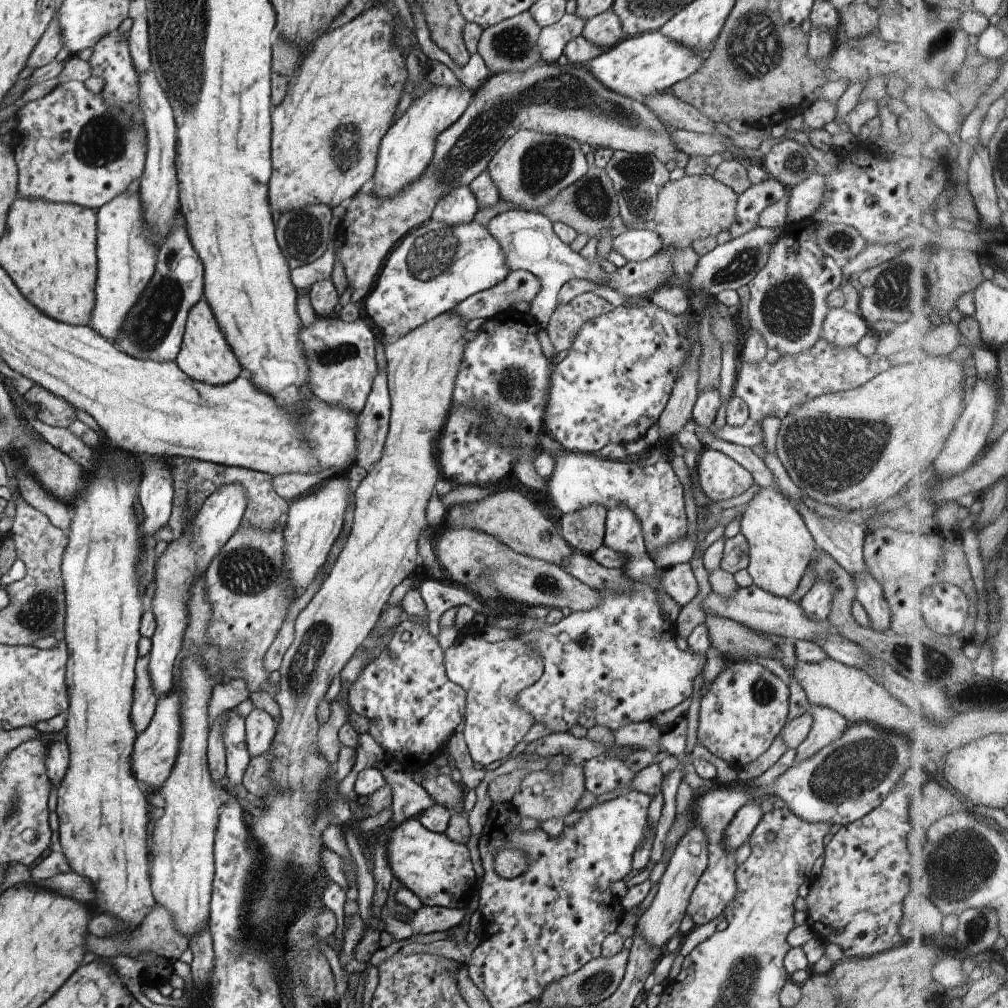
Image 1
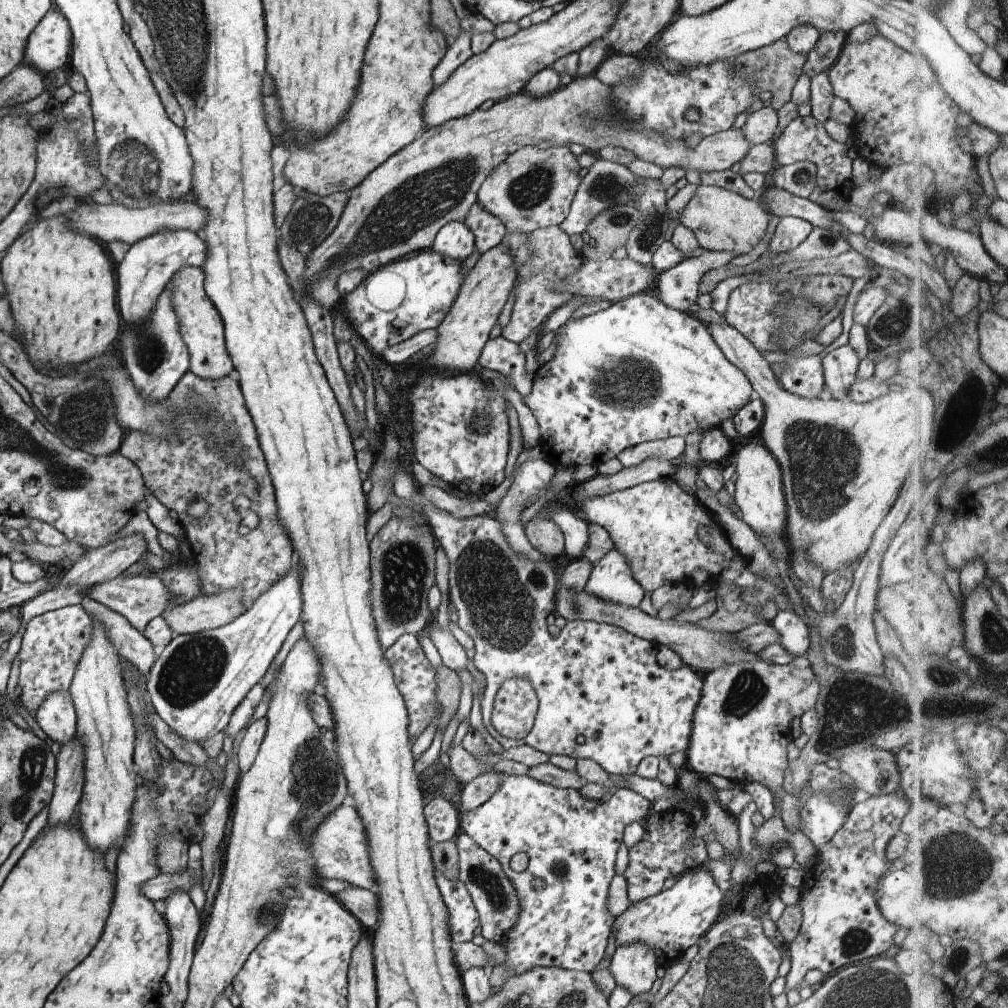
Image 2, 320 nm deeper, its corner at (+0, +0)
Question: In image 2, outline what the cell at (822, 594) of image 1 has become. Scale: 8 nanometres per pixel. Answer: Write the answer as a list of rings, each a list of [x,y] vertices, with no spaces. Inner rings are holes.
[[[780,610],[771,624],[778,632],[779,644],[782,644],[786,652],[798,658],[806,657],[810,644],[810,628],[799,611]]]

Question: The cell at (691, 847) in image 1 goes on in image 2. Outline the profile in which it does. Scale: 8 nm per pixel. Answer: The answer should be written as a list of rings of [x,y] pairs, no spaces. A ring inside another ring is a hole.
[[[642,942],[622,944],[618,947],[609,970],[616,985],[626,988],[634,997],[651,990],[660,973],[654,948]]]

